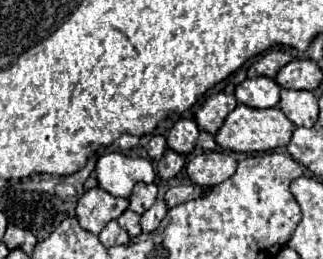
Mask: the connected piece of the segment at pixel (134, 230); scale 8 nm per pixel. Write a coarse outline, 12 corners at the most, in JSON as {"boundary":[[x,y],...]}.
{"boundary":[[125,210],[117,218],[129,236],[139,236],[139,214]]}

